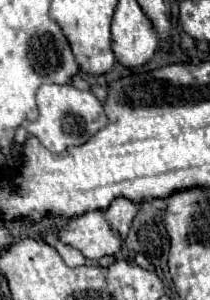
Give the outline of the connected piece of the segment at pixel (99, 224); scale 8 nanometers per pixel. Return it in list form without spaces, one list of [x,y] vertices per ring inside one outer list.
[[[87,211],[71,219],[57,233],[59,241],[79,249],[87,259],[115,255],[121,249],[121,237],[115,235],[103,217],[103,211]]]

